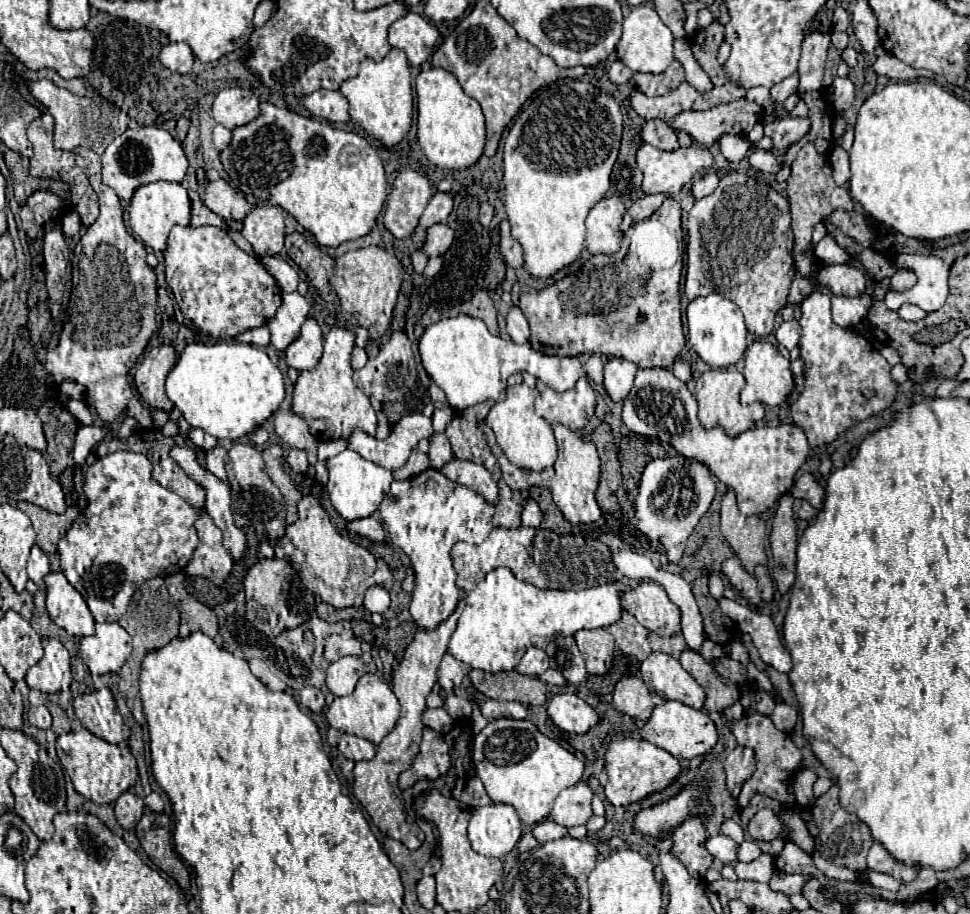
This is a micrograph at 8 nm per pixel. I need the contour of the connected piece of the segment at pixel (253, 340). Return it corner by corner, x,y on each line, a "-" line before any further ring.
267,325
249,329
249,331
241,333
241,335
237,335
237,341
241,341
241,343
249,343
249,345
265,347
265,345
269,345
269,329
267,329

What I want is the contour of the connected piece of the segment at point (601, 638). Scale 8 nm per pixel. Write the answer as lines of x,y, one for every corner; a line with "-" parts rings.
607,629
577,631
575,641
587,663
589,675
605,675
611,669
615,657
615,641

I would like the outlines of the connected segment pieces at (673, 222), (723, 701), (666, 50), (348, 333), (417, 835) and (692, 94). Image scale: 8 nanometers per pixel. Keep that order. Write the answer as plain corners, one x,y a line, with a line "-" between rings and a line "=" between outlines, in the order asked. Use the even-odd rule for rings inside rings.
667,197
663,201
663,205
647,219
633,223
629,227
627,233
623,233
623,243
621,243
621,251
615,253
613,257
609,255
593,255
591,259
587,259
583,263
583,267
571,277
571,273
567,277
563,277
561,281
541,289
541,291
533,291
533,293
523,293
519,297
517,307
523,309
523,315
529,321
531,327
531,337
529,343
535,351
545,353
545,355
569,355
569,357
577,357
577,355
613,355
613,357
623,357
627,361
633,361
637,367
671,367
675,357
679,355
679,351
685,345
685,335
681,329
681,297
679,297
679,279
681,279
681,265
683,265
683,235
681,235
681,207
675,199
=
687,649
685,653
681,653
679,657
681,665
685,665
685,669
689,669
689,673
693,673
693,677
697,677
697,681
701,681
701,687
705,689
705,709
707,711
725,711
727,707
731,707
739,697
741,691
735,683
723,679
715,667
705,661
697,651
=
639,5
629,11
629,15
623,19
623,33
617,45
617,57
631,71
639,73
663,73
673,63
673,35
655,9
=
331,327
325,335
325,351
319,365
311,371
301,371
293,393
293,413
303,415
309,431
317,441
347,439
353,429
375,435
377,419
367,395
355,387
351,375
351,351
355,347
355,333
347,327
=
463,601
457,605
455,613
447,621
443,621
435,631
417,631
415,633
415,639
405,649
405,655
403,655
399,667
393,671
393,693
397,695
397,699
401,703
399,721
395,725
395,729
379,743
375,759
359,761
355,763
355,769
353,769
353,773
355,773
355,783
353,783
355,799
367,809
367,813
371,815
371,821
379,827
385,836
401,841
411,851
421,847
423,833
417,825
407,821
403,804
399,798
402,791
398,787
397,777
401,771
405,771
411,765
411,761
419,753
421,731
425,727
423,725
425,699
437,681
437,665
441,663
441,657
447,653
447,645
449,645
449,639
455,631
455,623
461,615
461,609
463,609
-
391,769
395,769
395,776
391,775
=
683,81
673,93
663,97
647,97
641,91
633,91
629,101
631,107
645,119
661,117
663,121
673,119
681,111
705,111
719,103
729,103
745,97
745,89
733,81
727,81
723,87
713,87
707,93
699,93
687,81

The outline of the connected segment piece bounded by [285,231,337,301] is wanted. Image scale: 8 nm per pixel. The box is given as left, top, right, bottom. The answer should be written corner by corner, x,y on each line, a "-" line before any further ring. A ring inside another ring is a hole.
297,231
285,237
285,249
287,255
307,273
319,297
325,301
337,301
335,289
331,289
331,275
333,275
335,261
329,255
323,253
315,243
309,243

